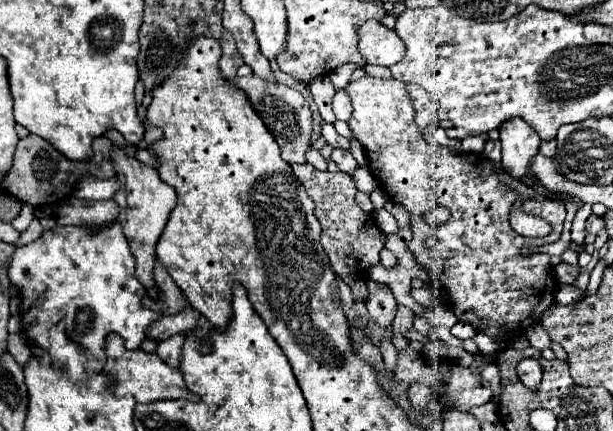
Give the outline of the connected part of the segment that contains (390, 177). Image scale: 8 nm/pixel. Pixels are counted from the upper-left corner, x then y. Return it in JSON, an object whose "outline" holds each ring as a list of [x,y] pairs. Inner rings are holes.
{"outline":[[[366,75],[360,81],[350,81],[348,87],[348,97],[354,107],[352,119],[348,125],[356,133],[356,139],[362,143],[368,159],[368,167],[384,193],[398,205],[402,205],[412,217],[410,217],[410,229],[412,229],[412,241],[408,243],[410,253],[414,255],[416,263],[428,269],[428,275],[436,281],[434,287],[440,287],[446,291],[448,299],[448,309],[458,317],[458,321],[466,321],[474,327],[476,333],[484,333],[494,337],[500,343],[510,343],[516,337],[524,333],[524,329],[536,325],[542,315],[556,305],[556,291],[558,283],[552,273],[550,265],[550,255],[532,255],[524,257],[520,249],[524,245],[548,245],[560,239],[562,235],[562,223],[566,217],[564,201],[556,199],[546,199],[546,201],[536,201],[536,199],[524,199],[522,207],[526,213],[538,215],[546,219],[552,225],[552,233],[548,237],[522,237],[516,231],[512,231],[508,215],[516,199],[520,199],[518,193],[514,193],[508,185],[500,181],[498,167],[482,153],[464,153],[464,151],[452,151],[442,145],[428,143],[424,135],[418,131],[414,123],[414,107],[412,99],[406,95],[404,83],[398,79],[376,79]],[[436,207],[446,207],[450,211],[450,219],[440,227],[436,233],[440,237],[440,247],[442,249],[426,249],[424,241],[432,235],[432,227],[426,223],[424,215]]]}

